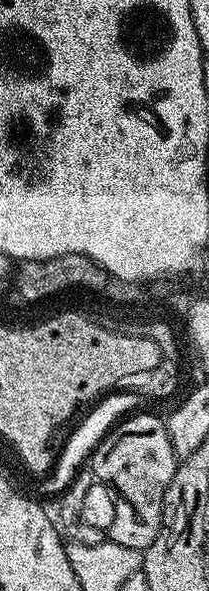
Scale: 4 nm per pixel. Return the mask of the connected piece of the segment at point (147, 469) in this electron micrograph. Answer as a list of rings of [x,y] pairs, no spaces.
[[[135,412],[124,417],[122,421],[111,427],[98,446],[91,451],[89,469],[96,479],[99,478],[115,493],[115,515],[111,518],[110,541],[125,544],[125,548],[145,551],[157,540],[157,532],[163,523],[163,501],[165,488],[169,488],[169,480],[177,465],[177,455],[169,440],[167,423],[155,414]]]

